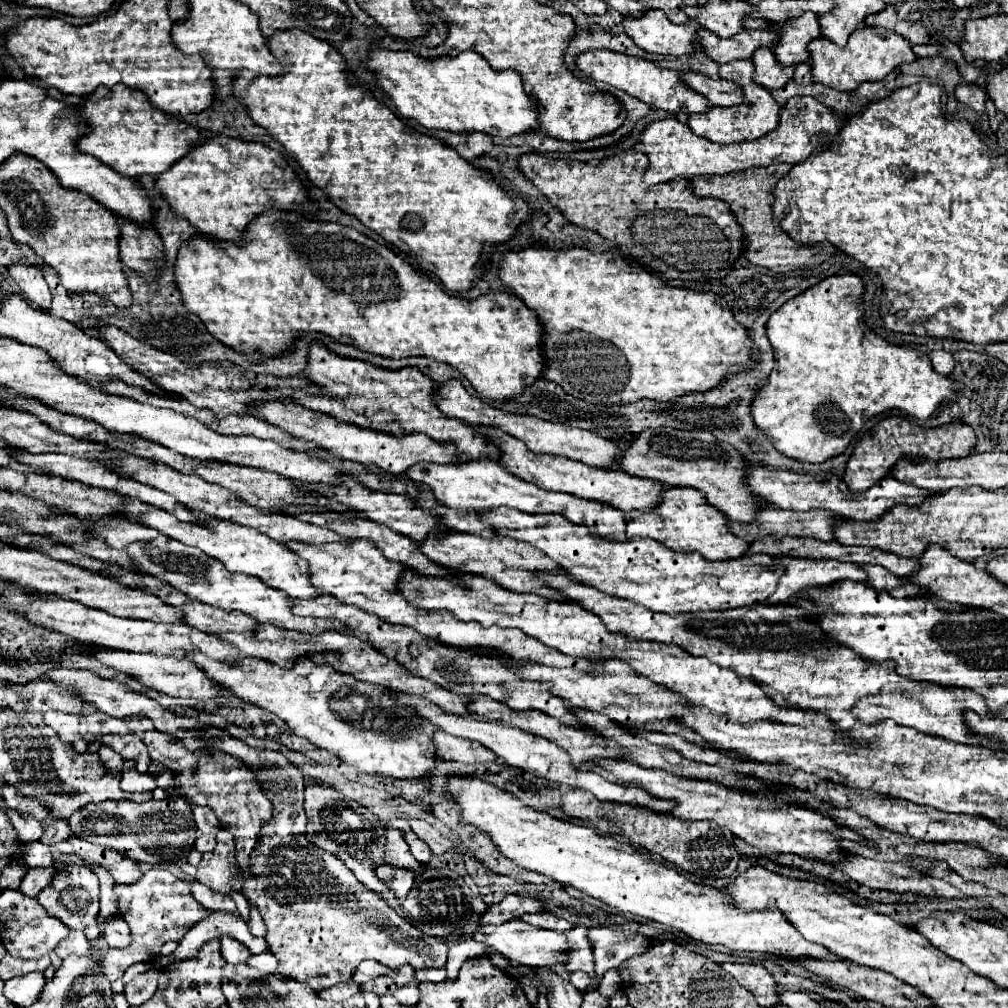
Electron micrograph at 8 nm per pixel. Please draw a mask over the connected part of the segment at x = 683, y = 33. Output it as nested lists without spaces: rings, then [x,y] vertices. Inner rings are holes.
[[[647,9],[641,17],[623,17],[623,29],[639,49],[649,51],[649,53],[681,57],[681,55],[695,53],[695,49],[699,49],[697,47],[697,29],[699,29],[699,25],[695,21],[687,21],[683,25],[671,23],[661,9]]]

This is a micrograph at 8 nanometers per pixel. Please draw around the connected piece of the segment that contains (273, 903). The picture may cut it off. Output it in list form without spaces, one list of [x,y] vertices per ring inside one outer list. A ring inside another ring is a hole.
[[[299,771],[299,783],[297,781],[289,781],[283,783],[285,791],[285,801],[271,801],[273,803],[273,825],[269,829],[261,829],[261,837],[255,845],[255,849],[249,855],[249,867],[247,871],[243,869],[230,869],[236,864],[235,850],[232,845],[234,839],[232,833],[226,829],[221,829],[216,835],[216,847],[213,851],[205,853],[201,863],[197,865],[197,881],[207,885],[209,889],[213,889],[215,893],[221,895],[229,895],[233,891],[241,893],[251,905],[257,907],[259,915],[263,917],[265,925],[267,925],[267,941],[271,947],[271,953],[277,957],[279,967],[277,973],[295,981],[303,981],[307,983],[311,989],[323,989],[341,981],[351,981],[357,965],[365,959],[379,959],[387,955],[387,923],[383,923],[383,919],[391,917],[391,909],[387,907],[387,903],[383,899],[377,899],[373,891],[367,891],[353,873],[349,873],[349,869],[345,869],[345,865],[339,861],[339,869],[337,869],[337,859],[335,859],[335,867],[333,867],[333,855],[329,855],[327,851],[319,851],[313,843],[307,841],[307,833],[305,833],[305,811],[303,811],[303,791],[305,791],[305,781],[303,775]],[[299,855],[307,855],[309,859],[305,859],[305,865],[293,865],[297,861]]]

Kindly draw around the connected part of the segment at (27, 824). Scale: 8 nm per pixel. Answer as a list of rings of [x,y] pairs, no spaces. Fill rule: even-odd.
[[[9,809],[7,815],[9,815],[9,819],[11,819],[21,841],[39,841],[39,837],[43,835],[43,827],[37,819],[23,817],[19,811],[13,811],[13,809]]]

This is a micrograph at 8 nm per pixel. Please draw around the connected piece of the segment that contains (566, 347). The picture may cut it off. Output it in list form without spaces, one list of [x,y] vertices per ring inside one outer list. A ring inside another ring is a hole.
[[[529,247],[523,251],[509,251],[503,255],[501,259],[501,267],[499,267],[499,277],[503,281],[503,285],[517,295],[529,309],[533,309],[543,327],[545,327],[545,335],[543,335],[543,353],[545,353],[545,363],[547,369],[543,373],[543,377],[547,377],[549,381],[555,381],[557,385],[561,385],[569,395],[583,399],[587,403],[635,403],[641,399],[653,399],[653,401],[673,401],[675,397],[687,395],[687,393],[695,393],[695,391],[711,391],[717,385],[723,385],[731,375],[735,373],[743,373],[743,371],[751,371],[753,363],[757,363],[761,359],[761,351],[755,347],[755,343],[751,341],[749,331],[735,321],[731,309],[727,307],[727,303],[723,301],[723,297],[715,295],[715,293],[703,293],[703,291],[689,291],[689,289],[679,289],[679,287],[671,287],[665,281],[661,281],[659,277],[651,275],[649,271],[645,271],[639,265],[629,263],[623,255],[617,253],[593,253],[589,249],[569,249],[569,251],[555,251],[555,249],[539,249],[539,247]]]

